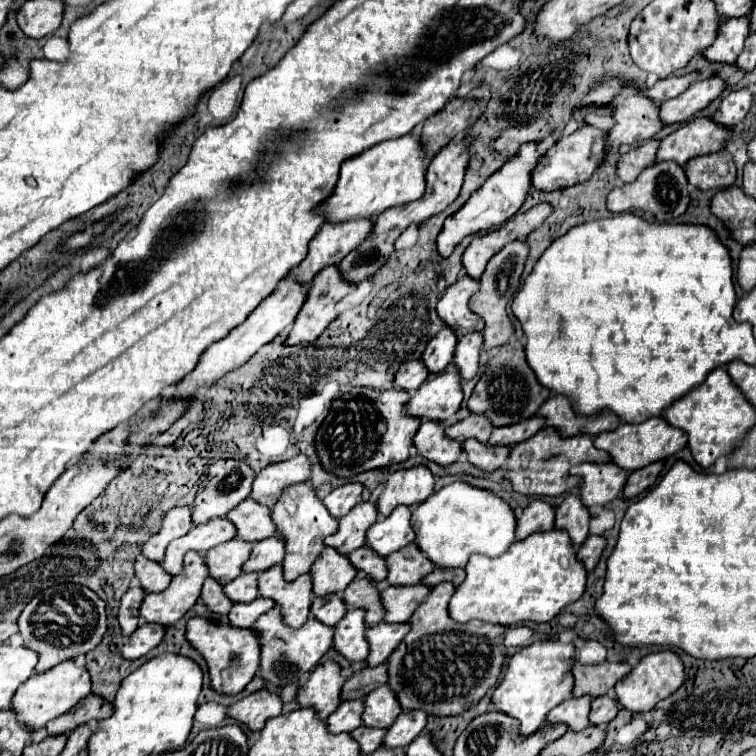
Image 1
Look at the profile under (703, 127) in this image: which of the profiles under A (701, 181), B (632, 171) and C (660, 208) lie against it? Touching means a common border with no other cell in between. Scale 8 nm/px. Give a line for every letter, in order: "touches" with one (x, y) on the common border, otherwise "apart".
A: touches (700, 155)
B: touches (656, 151)
C: touches (672, 161)

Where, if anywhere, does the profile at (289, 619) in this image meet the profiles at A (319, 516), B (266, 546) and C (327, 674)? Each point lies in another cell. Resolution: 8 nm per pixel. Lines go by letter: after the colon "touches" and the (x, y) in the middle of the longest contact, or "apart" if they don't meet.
A: touches (290, 581)
B: touches (270, 568)
C: apart

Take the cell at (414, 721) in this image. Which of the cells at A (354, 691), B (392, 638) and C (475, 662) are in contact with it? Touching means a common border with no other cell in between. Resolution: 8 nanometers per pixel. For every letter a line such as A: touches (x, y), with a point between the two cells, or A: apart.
A: apart
B: apart
C: touches (417, 709)

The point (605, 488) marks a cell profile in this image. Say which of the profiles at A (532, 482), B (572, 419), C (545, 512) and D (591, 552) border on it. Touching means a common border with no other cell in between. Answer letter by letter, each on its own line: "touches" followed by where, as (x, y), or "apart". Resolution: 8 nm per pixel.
A: touches (581, 463)
B: apart
C: apart
D: apart

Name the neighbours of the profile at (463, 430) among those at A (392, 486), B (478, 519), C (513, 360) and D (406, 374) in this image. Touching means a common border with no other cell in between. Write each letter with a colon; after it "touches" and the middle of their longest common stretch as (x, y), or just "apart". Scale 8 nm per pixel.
A: apart
B: apart
C: touches (484, 416)
D: apart

